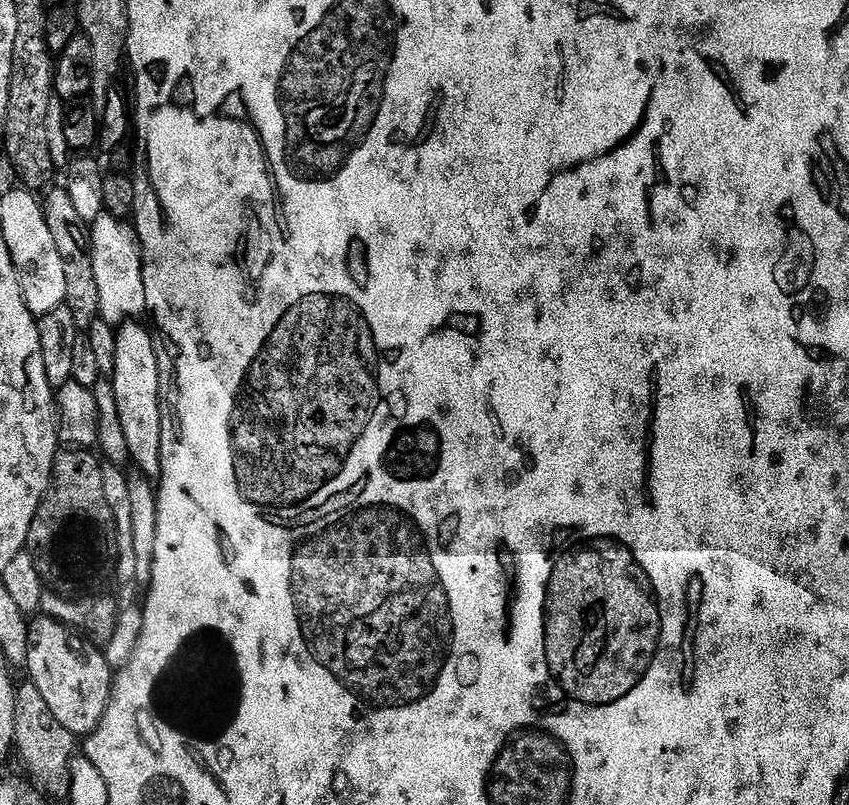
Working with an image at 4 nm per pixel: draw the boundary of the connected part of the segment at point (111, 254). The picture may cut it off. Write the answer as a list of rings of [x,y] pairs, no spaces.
[[[99,216],[90,226],[90,251],[94,262],[94,279],[98,282],[99,319],[119,326],[145,315],[144,248],[135,227],[117,216]]]

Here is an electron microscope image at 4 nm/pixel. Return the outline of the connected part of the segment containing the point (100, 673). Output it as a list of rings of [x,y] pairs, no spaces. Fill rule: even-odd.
[[[47,614],[36,619],[31,621],[28,630],[27,679],[38,686],[54,718],[58,718],[58,722],[62,722],[72,736],[87,738],[96,731],[108,709],[114,670],[107,664],[103,651],[92,646],[84,648],[85,641],[68,625],[53,620]]]

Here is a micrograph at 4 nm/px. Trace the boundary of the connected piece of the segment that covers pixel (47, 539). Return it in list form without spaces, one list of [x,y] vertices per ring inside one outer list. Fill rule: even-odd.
[[[77,447],[57,451],[52,482],[30,526],[26,551],[34,558],[45,585],[56,594],[88,592],[116,576],[118,530],[106,502],[104,468],[92,454]]]

